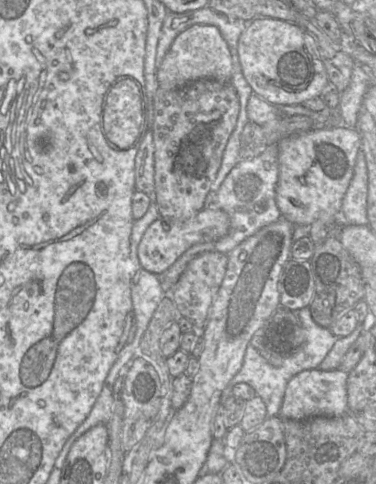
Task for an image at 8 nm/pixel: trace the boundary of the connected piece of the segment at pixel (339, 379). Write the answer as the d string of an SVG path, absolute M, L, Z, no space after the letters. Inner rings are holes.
M311 369L299 373L287 384L279 415L282 419L304 420L315 416L338 417L350 414L347 379L348 373L339 369L331 371Z

